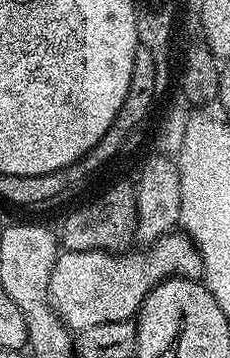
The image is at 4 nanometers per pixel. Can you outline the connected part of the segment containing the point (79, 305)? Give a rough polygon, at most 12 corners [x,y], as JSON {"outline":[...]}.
{"outline":[[182,232],[131,252],[63,250],[51,304],[73,332],[131,320],[158,282],[198,279]]}

